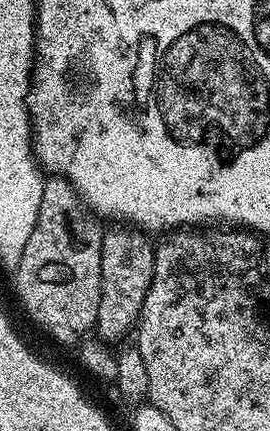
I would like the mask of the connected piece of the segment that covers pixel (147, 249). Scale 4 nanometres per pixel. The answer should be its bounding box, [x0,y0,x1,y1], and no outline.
[96,227,155,343]

